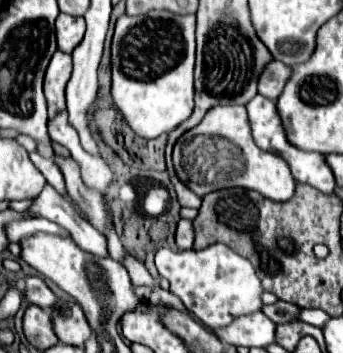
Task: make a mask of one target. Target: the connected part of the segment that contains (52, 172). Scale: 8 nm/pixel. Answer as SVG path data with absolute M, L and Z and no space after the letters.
M32 152L30 154L30 160L32 160L32 164L44 174L44 178L46 178L46 182L50 184L50 186L54 186L54 190L58 192L58 194L66 194L66 188L64 188L64 178L62 178L62 172L60 172L60 168L52 162L52 160L46 160L46 158L42 158L42 156L38 156L36 152Z

